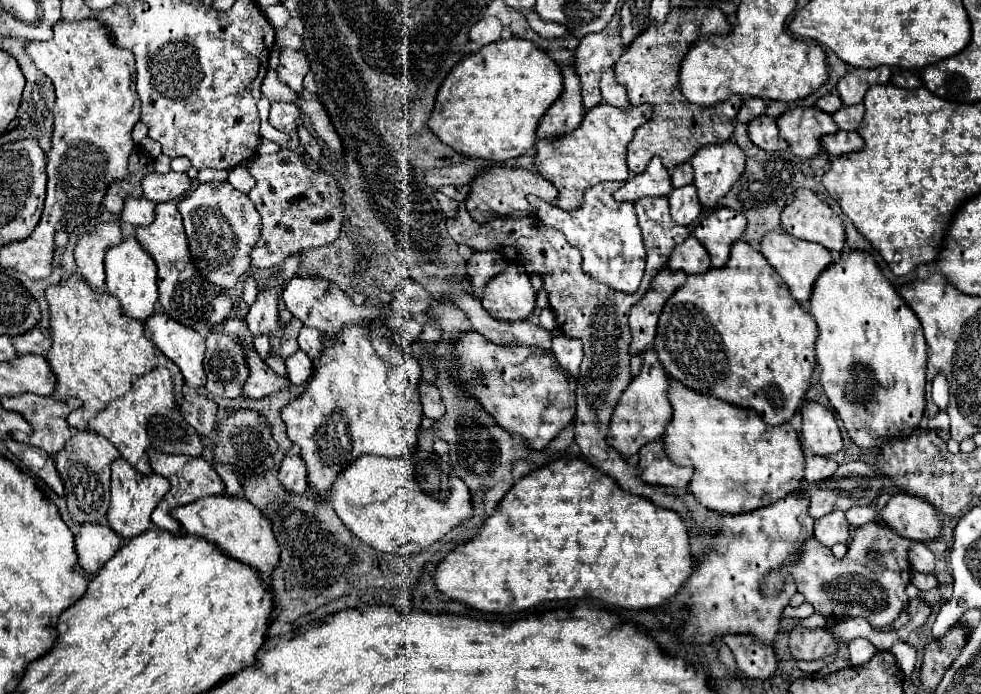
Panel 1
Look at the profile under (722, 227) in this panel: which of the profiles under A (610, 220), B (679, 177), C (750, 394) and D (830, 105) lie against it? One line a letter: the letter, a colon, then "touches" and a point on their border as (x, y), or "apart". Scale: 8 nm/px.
A: apart
B: apart
C: touches (729, 255)
D: apart

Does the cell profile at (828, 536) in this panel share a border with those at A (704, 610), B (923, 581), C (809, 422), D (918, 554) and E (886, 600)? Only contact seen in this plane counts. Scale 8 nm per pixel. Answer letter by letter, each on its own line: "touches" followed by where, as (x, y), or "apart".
A: touches (813, 528)
B: apart
C: apart
D: apart
E: touches (821, 543)

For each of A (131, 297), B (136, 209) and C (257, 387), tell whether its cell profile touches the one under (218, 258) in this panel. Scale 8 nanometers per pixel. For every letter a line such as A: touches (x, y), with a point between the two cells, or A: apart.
A: apart
B: apart
C: apart

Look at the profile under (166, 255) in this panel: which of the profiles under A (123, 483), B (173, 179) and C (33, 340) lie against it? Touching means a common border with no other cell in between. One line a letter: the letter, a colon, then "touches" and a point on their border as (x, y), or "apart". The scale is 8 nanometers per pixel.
A: apart
B: touches (167, 201)
C: apart

